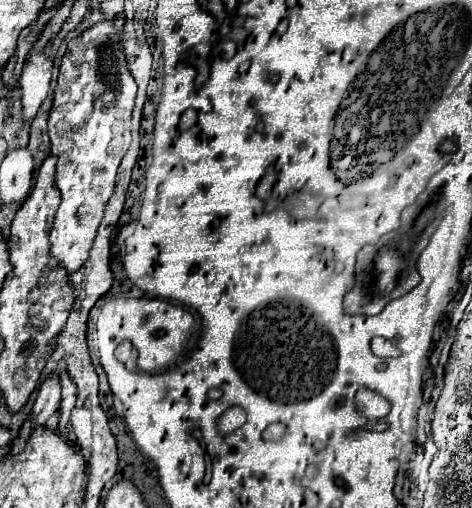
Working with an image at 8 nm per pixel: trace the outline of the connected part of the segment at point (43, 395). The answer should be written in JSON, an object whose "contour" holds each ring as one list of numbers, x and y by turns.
{"contour":[[49,376,39,390,39,396,33,404,31,410,31,428,43,428,49,420,51,414,55,414,55,410,59,408,59,400,61,400,61,384,57,376]]}

